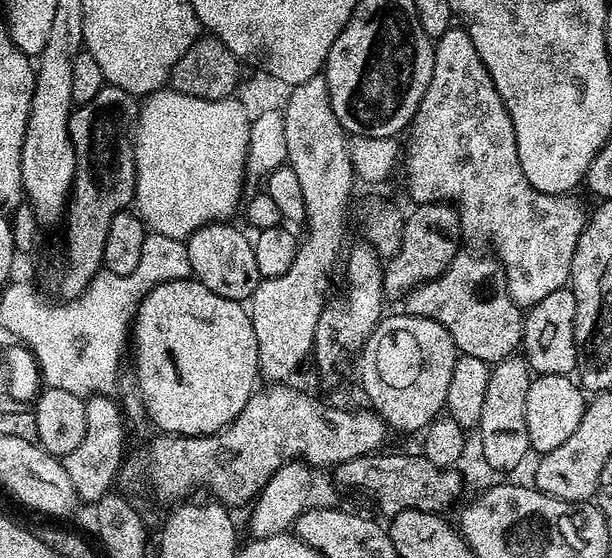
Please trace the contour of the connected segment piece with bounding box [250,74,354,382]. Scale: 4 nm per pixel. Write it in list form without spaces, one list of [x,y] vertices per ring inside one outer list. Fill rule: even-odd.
[[[327,75],[306,78],[306,82],[291,85],[292,93],[286,102],[283,113],[286,122],[286,161],[287,167],[298,174],[298,182],[302,185],[302,198],[306,198],[304,220],[308,224],[308,240],[299,241],[296,257],[290,270],[280,274],[278,278],[261,279],[259,286],[250,297],[250,315],[254,326],[254,338],[258,338],[258,362],[260,376],[268,382],[288,382],[292,375],[304,364],[304,359],[313,355],[314,330],[318,330],[318,318],[325,308],[324,291],[328,288],[328,275],[332,267],[342,256],[344,244],[344,227],[348,224],[348,203],[352,200],[352,180],[354,173],[350,149],[350,140],[344,128],[334,114],[334,106],[330,102],[330,86]]]

